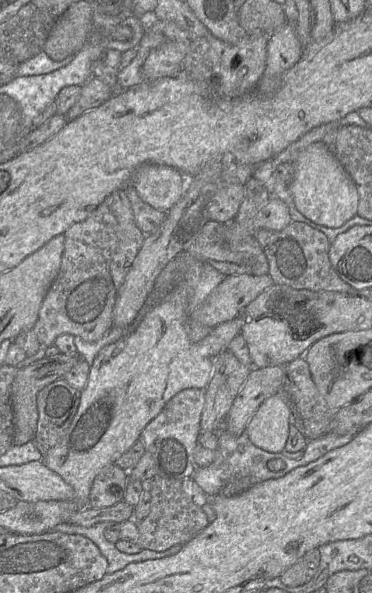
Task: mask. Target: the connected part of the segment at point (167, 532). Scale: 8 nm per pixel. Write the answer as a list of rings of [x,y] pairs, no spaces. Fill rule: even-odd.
[[[154,476],[145,483],[151,493],[151,507],[148,515],[137,523],[139,534],[136,544],[142,549],[160,552],[175,545],[184,545],[208,526],[209,521],[206,513],[202,507],[194,504],[183,493],[181,480]]]

